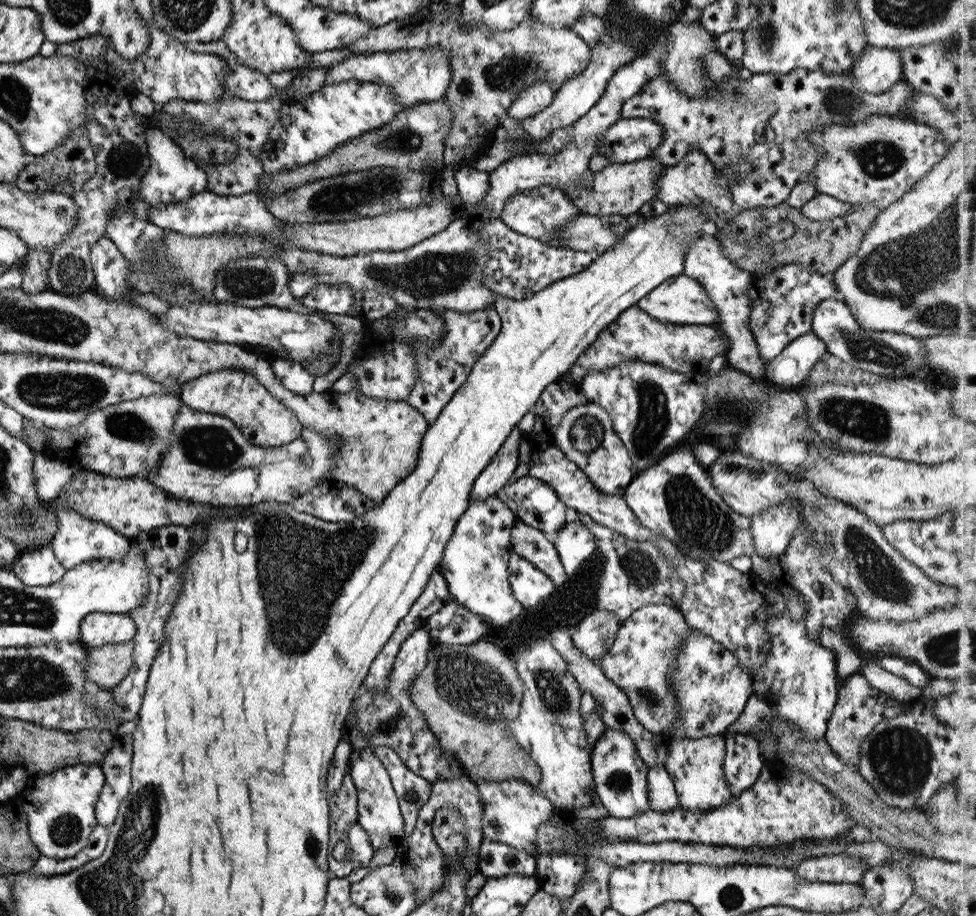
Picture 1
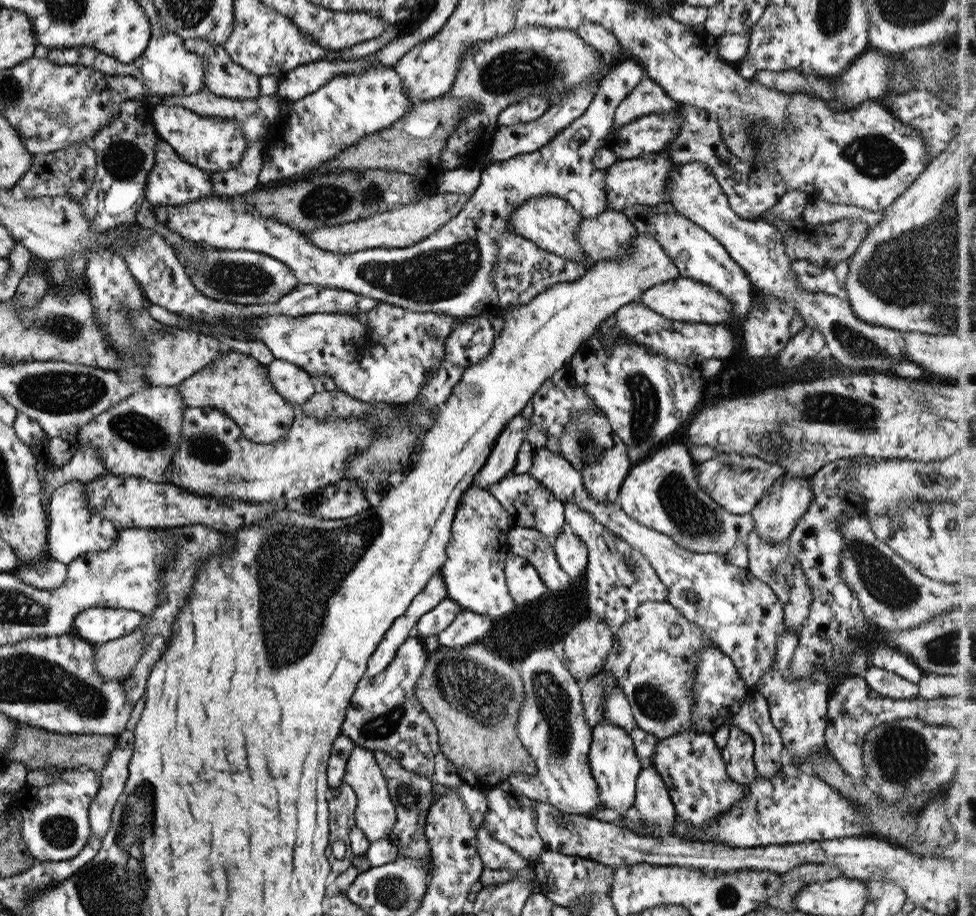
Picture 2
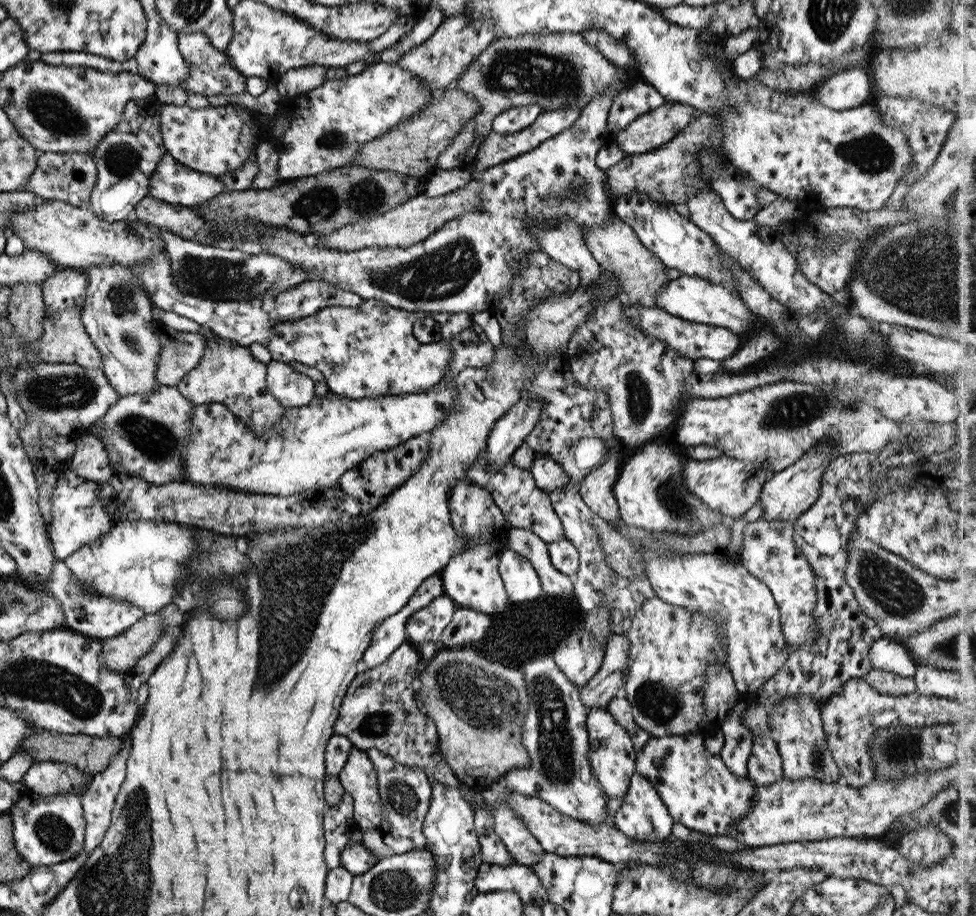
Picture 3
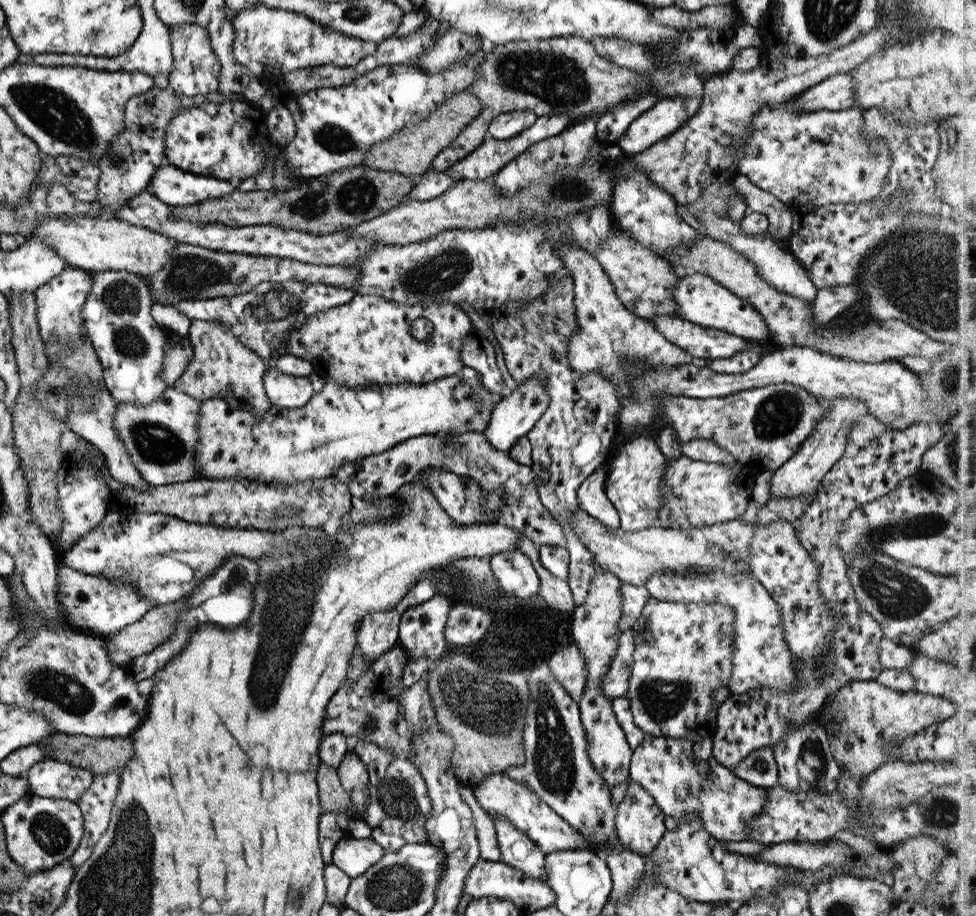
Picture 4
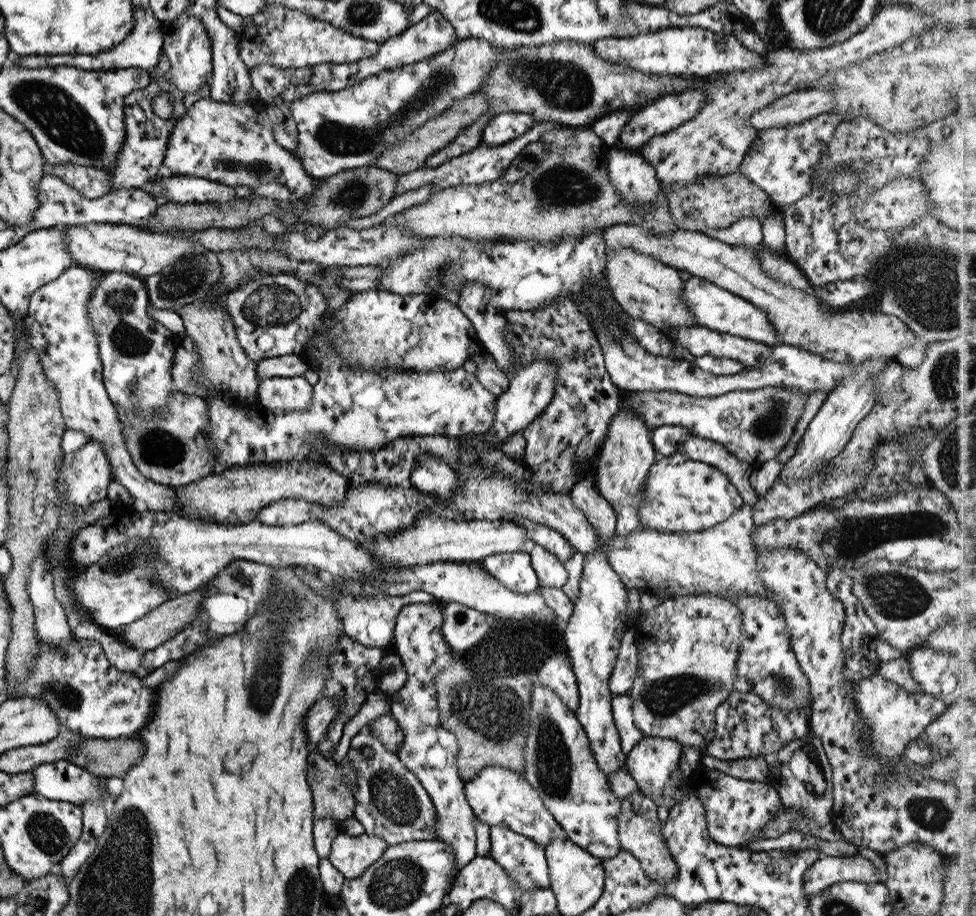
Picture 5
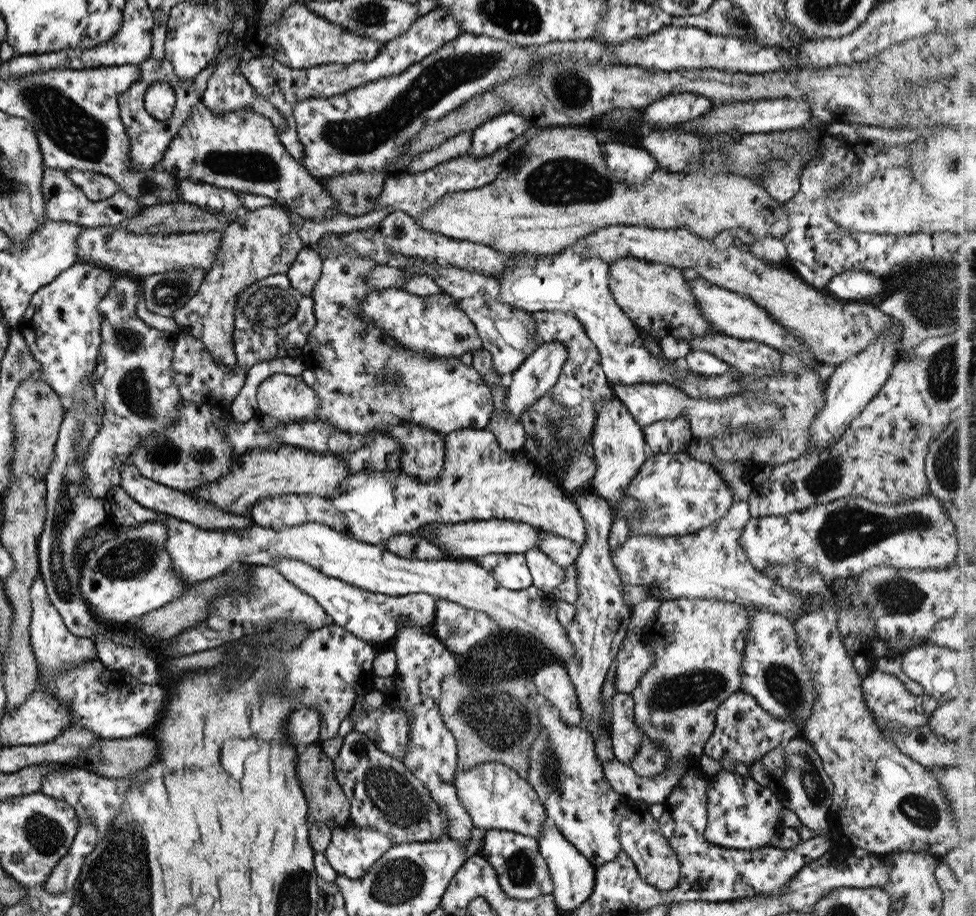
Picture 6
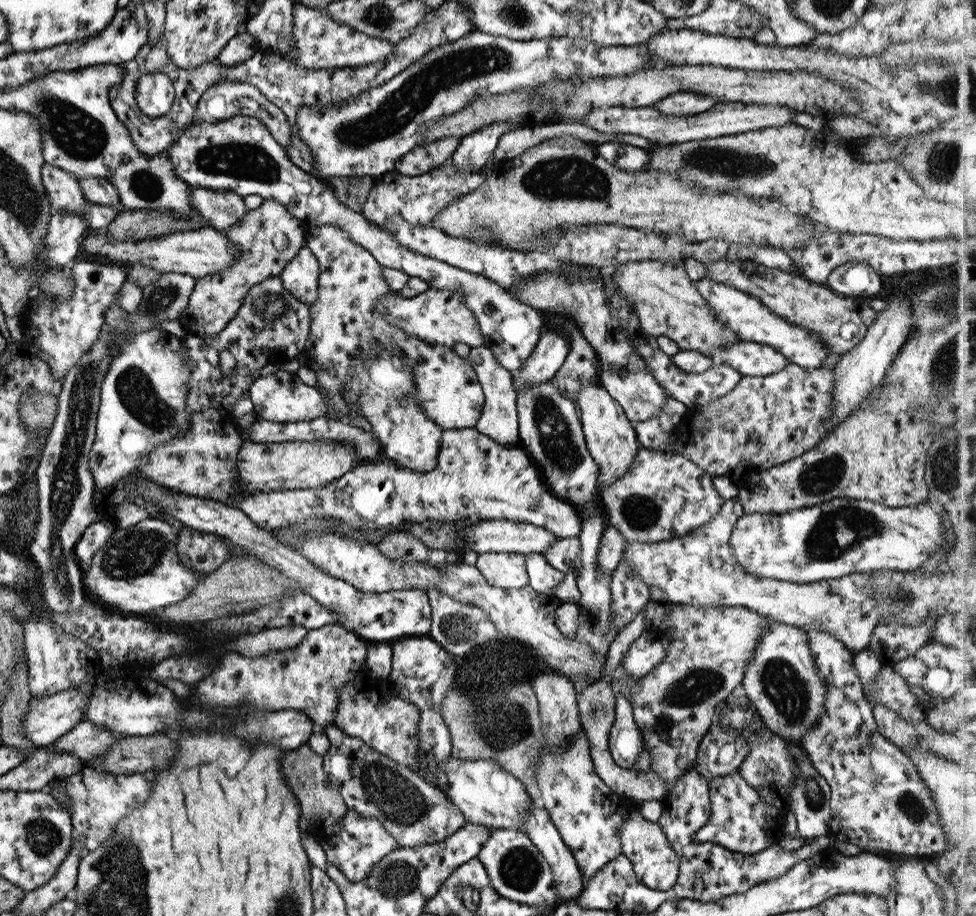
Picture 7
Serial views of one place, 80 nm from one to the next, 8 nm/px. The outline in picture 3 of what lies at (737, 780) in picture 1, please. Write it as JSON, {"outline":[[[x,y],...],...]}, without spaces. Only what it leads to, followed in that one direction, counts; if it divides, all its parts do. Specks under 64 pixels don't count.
{"outline":[[[740,703],[734,705],[727,712],[723,722],[716,727],[722,734],[722,747],[719,749],[718,755],[731,774],[746,778],[744,768],[753,746],[754,736],[750,728],[739,722]]]}

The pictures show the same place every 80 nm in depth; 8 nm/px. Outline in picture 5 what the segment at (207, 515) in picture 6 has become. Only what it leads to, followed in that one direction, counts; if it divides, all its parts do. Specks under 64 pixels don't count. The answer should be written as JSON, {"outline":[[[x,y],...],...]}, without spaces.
{"outline":[[[73,265],[55,280],[35,290],[22,318],[26,334],[29,334],[26,341],[39,359],[43,375],[58,392],[58,405],[66,426],[83,431],[88,442],[94,440],[103,445],[115,482],[123,486],[133,499],[143,500],[147,510],[175,513],[178,500],[173,488],[147,480],[132,463],[122,439],[120,423],[102,383],[98,344],[87,312],[88,302],[101,275],[103,273]]]}

